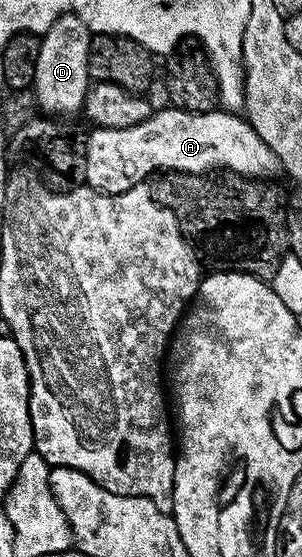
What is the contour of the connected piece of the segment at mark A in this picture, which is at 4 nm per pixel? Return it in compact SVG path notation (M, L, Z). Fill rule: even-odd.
M173 106L165 107L161 112L160 109L153 111L152 115L147 116L138 126L126 126L125 128L93 127L92 133L88 136L88 145L85 143L82 148L83 183L94 189L95 192L105 192L113 196L145 183L149 177L161 170L173 172L227 170L236 172L239 176L253 178L272 178L275 177L275 172L281 171L280 160L274 154L274 150L270 150L270 146L266 146L266 142L262 142L262 138L243 115L235 116L234 113L222 112L223 110L192 113Z

